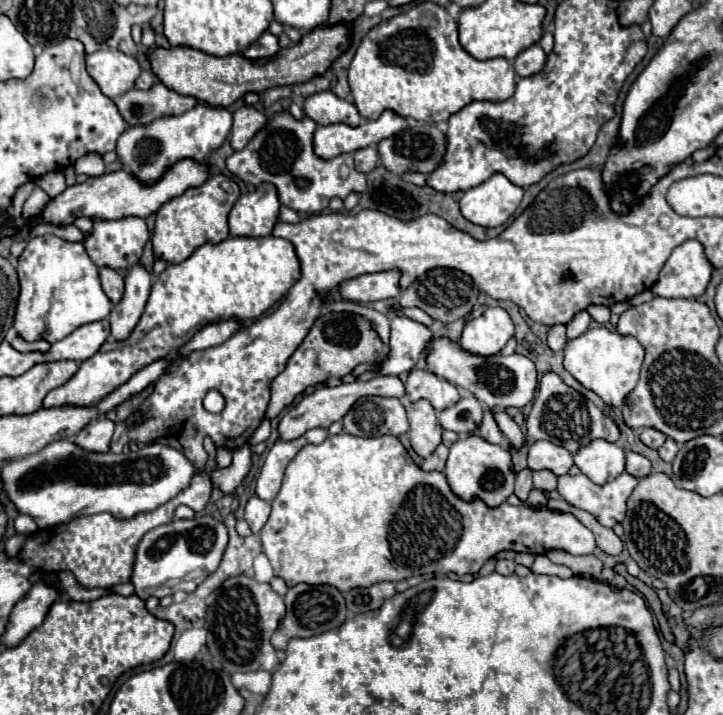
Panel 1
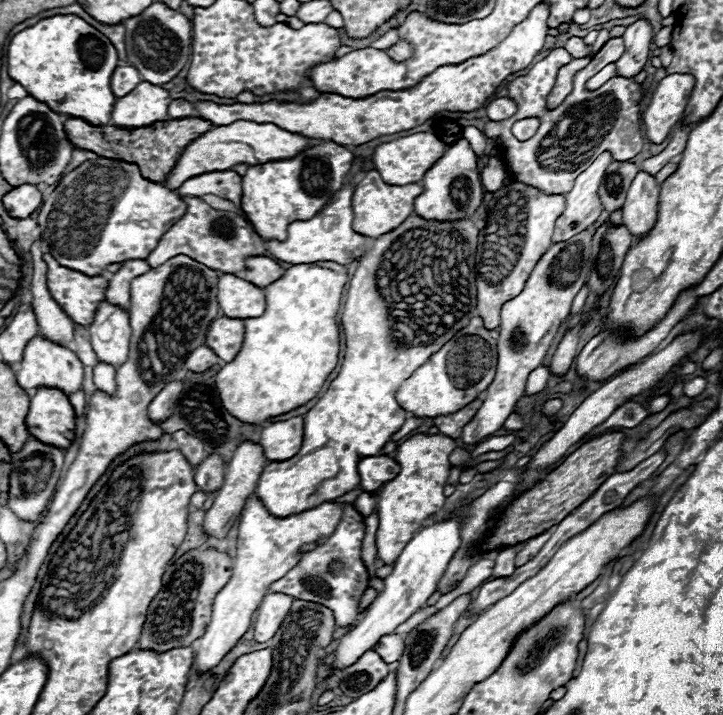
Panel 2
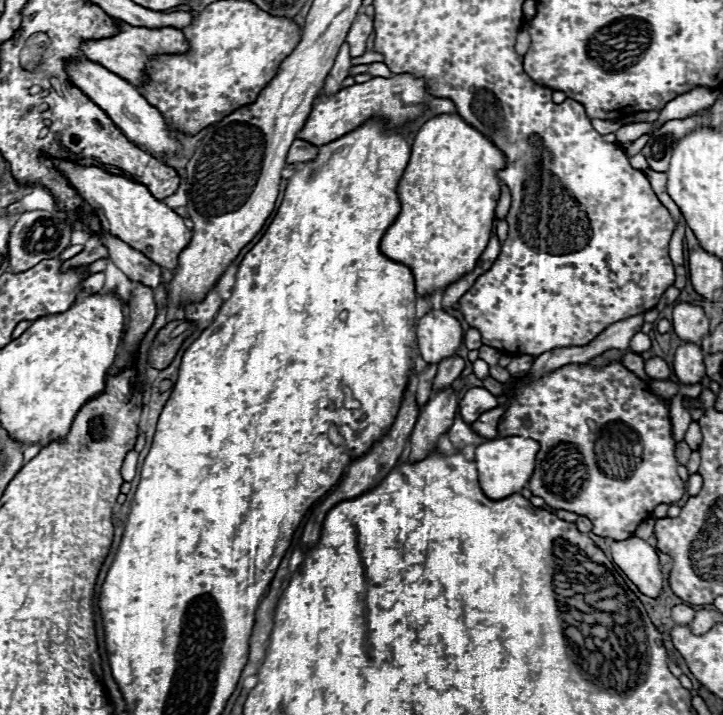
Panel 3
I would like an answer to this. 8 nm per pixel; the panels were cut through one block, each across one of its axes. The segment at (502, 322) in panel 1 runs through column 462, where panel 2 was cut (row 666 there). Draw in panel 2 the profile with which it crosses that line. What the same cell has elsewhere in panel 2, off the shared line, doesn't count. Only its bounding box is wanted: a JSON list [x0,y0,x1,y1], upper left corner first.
[328,518,462,676]

